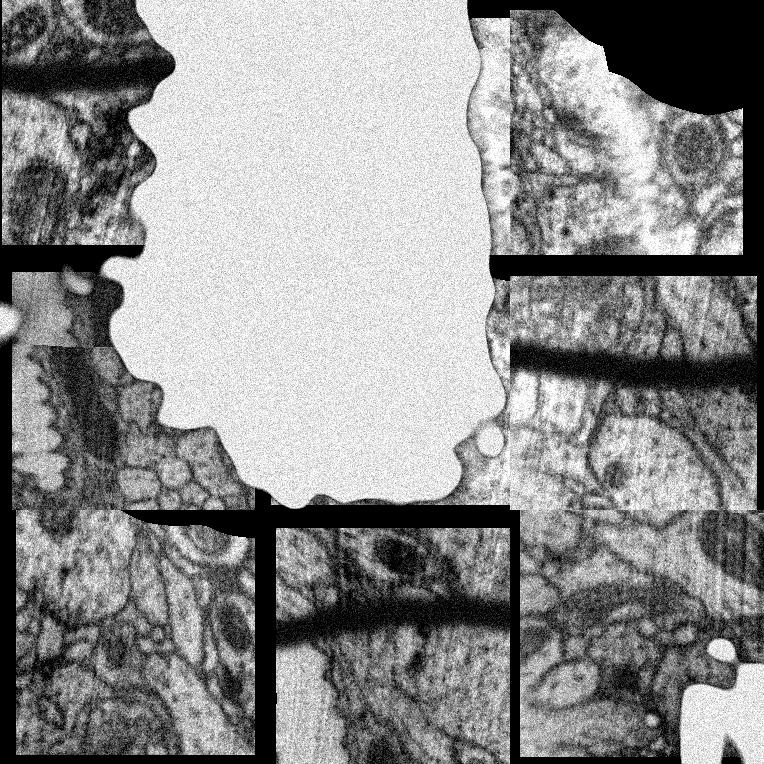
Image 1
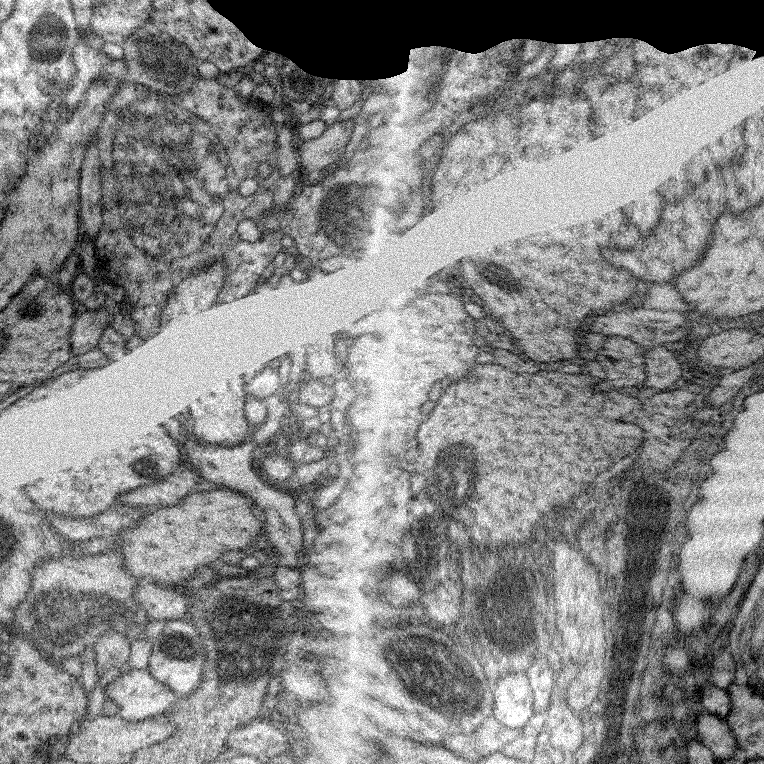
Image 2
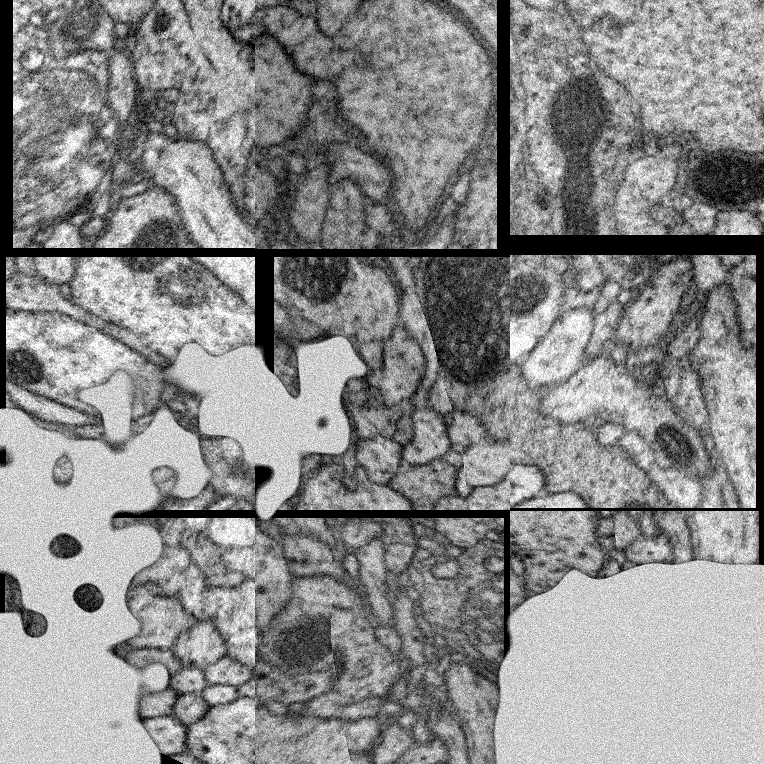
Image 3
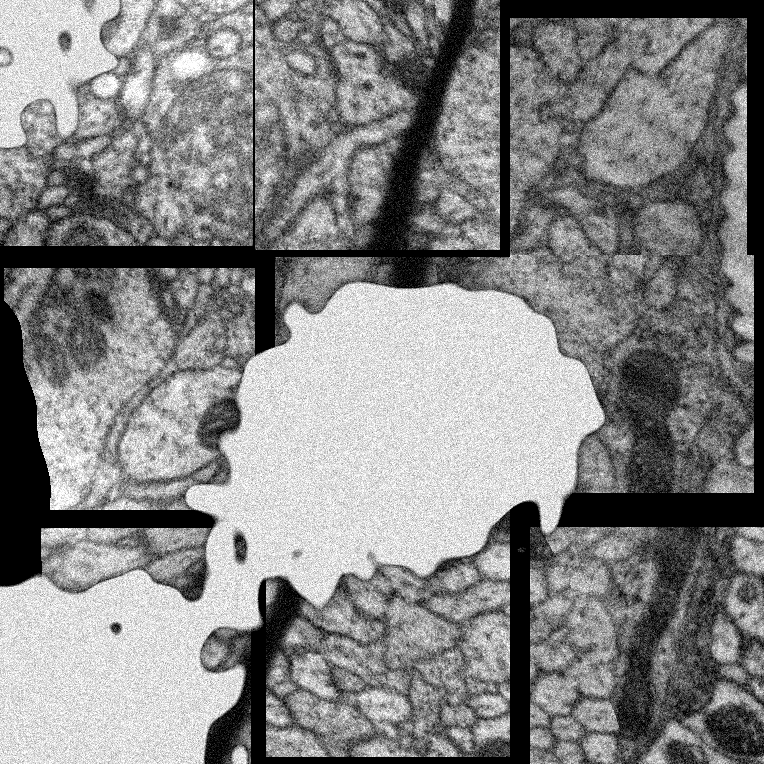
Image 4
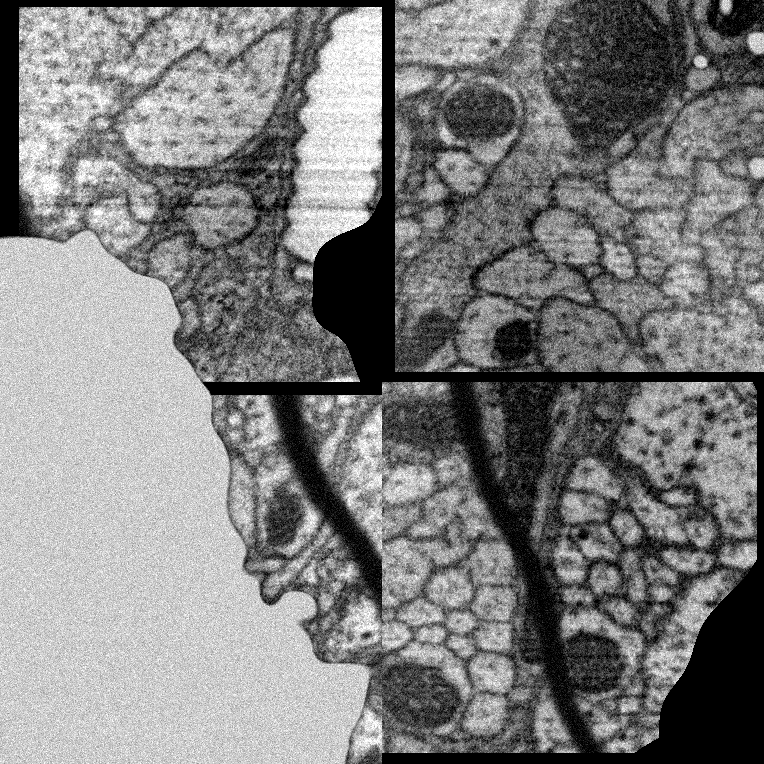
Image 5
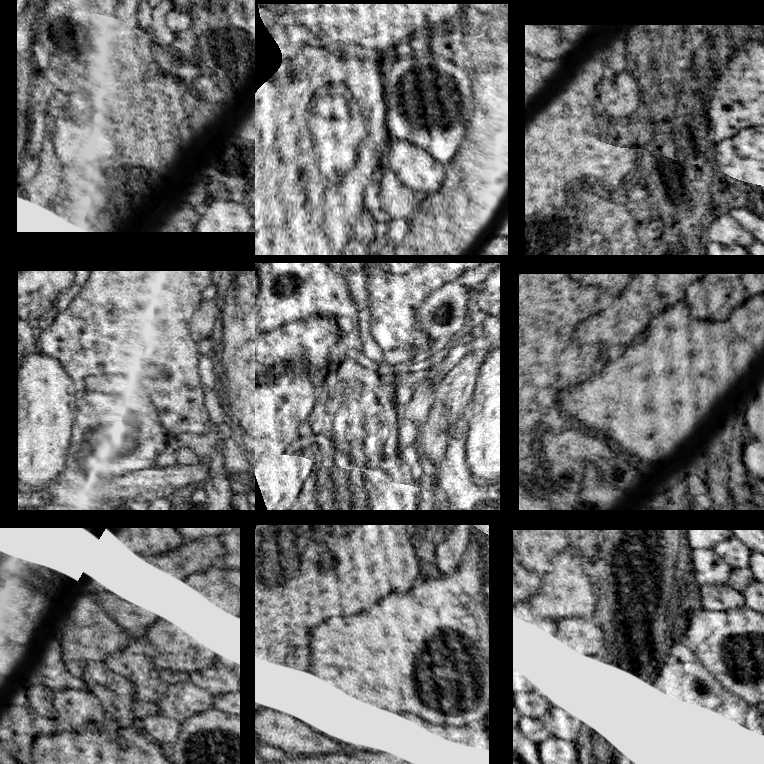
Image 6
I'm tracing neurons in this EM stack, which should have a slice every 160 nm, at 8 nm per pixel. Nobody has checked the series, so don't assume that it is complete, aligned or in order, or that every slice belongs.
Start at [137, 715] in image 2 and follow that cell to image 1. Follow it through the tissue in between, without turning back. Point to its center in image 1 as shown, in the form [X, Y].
[572, 683]

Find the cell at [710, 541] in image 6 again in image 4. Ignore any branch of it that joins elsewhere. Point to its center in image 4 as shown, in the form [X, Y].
[759, 559]

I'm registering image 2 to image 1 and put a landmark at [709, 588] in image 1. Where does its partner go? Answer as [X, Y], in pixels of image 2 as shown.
[19, 598]

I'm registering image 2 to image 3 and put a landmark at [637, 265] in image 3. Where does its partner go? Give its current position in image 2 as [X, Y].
[55, 640]

